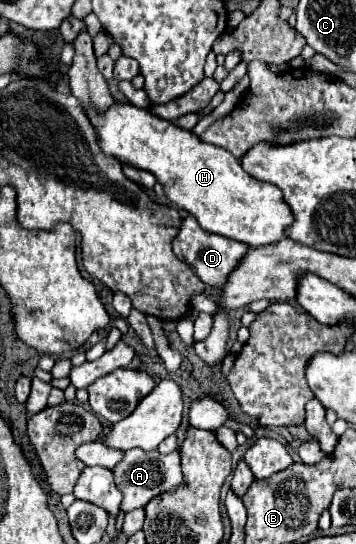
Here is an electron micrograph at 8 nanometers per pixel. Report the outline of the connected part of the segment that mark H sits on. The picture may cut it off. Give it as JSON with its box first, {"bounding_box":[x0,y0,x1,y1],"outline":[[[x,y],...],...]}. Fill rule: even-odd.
{"bounding_box":[88,102,294,248],"outline":[[[116,102],[112,110],[106,110],[104,114],[88,110],[88,118],[108,156],[152,172],[170,202],[192,214],[204,230],[244,242],[252,248],[276,244],[286,238],[294,214],[284,202],[280,190],[272,184],[250,178],[240,166],[240,160],[236,160],[228,150],[200,142],[192,132],[132,104]]]}

